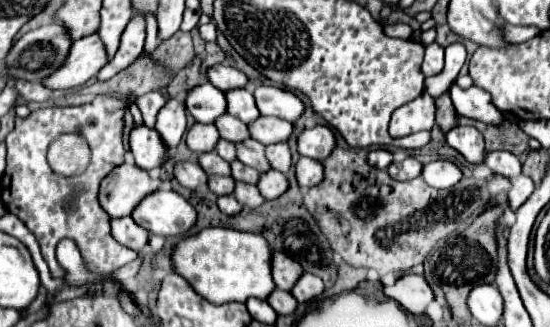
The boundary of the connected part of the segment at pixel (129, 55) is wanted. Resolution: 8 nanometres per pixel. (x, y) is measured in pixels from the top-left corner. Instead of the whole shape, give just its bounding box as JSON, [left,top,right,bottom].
[98,16,146,80]

